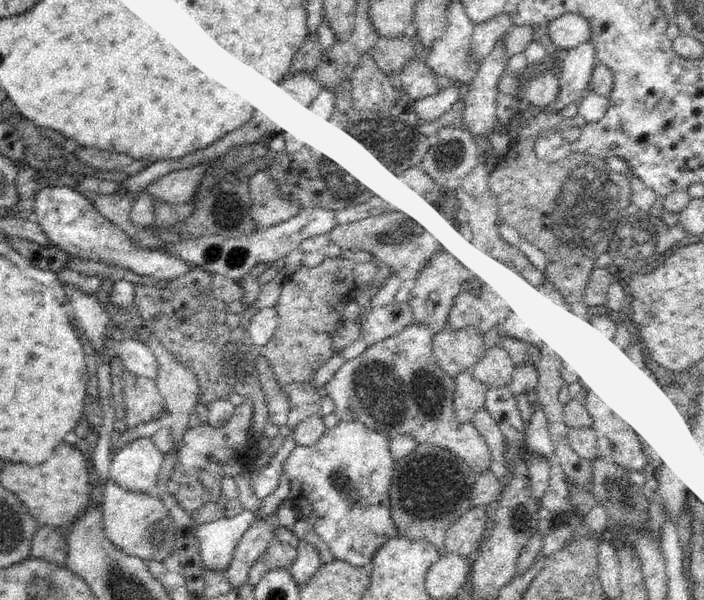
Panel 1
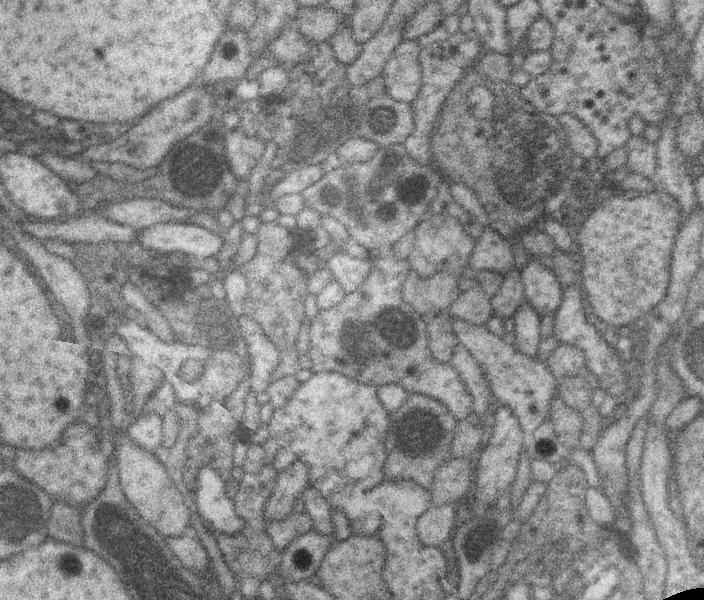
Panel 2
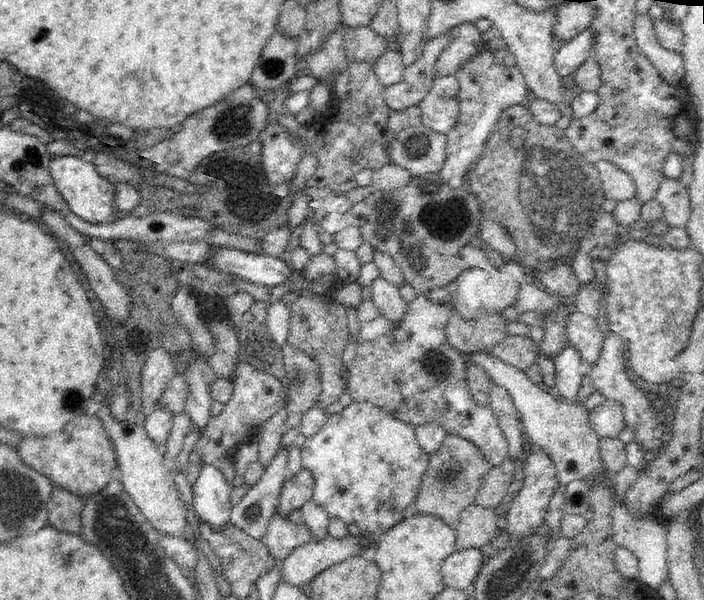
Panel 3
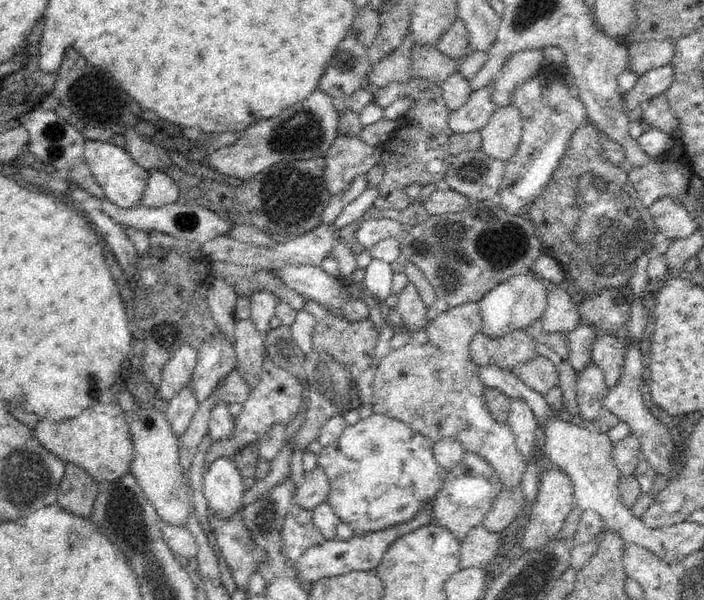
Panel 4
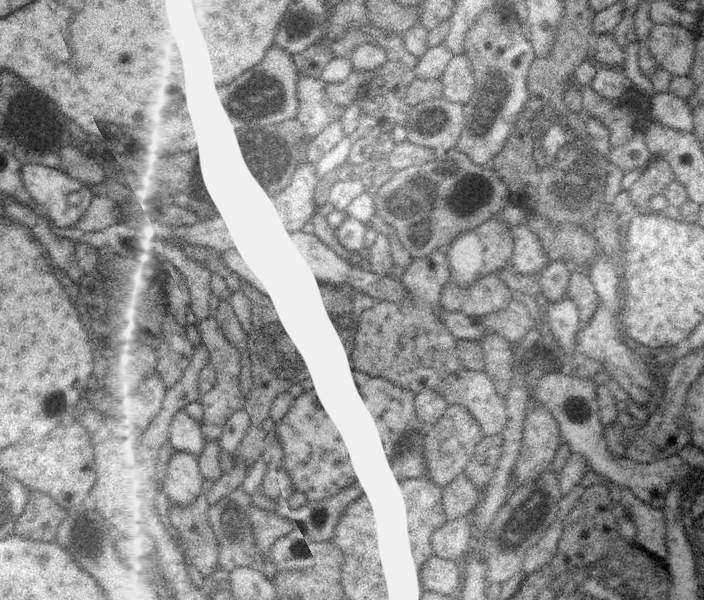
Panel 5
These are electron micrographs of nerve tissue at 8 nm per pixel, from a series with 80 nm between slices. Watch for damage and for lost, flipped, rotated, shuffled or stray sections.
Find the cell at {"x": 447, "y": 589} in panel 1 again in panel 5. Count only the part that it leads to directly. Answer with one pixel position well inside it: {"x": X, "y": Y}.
{"x": 451, "y": 541}

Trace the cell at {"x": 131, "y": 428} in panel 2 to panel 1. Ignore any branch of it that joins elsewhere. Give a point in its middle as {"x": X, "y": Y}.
{"x": 137, "y": 467}

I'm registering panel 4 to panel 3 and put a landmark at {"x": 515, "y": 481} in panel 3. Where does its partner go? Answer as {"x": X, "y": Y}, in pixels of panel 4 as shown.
{"x": 529, "y": 505}

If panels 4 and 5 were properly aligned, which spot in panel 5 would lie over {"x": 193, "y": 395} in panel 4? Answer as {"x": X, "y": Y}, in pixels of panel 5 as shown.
{"x": 154, "y": 398}

